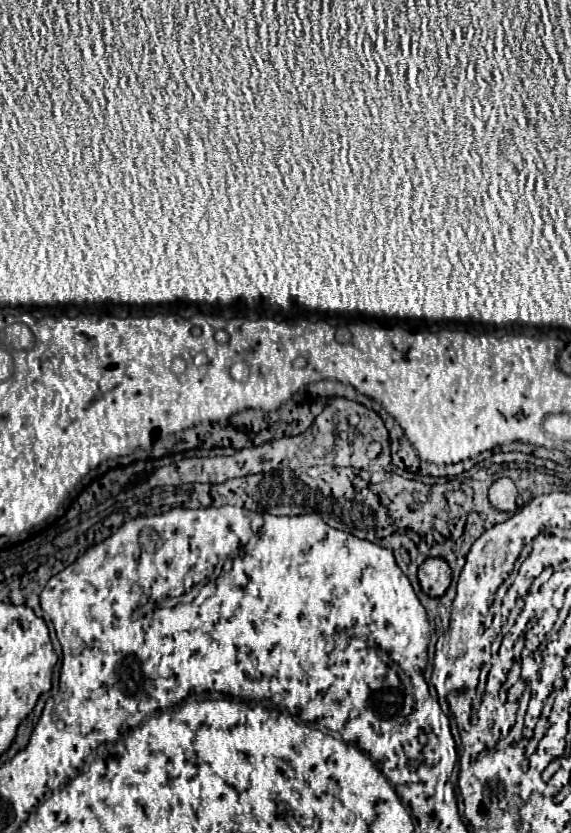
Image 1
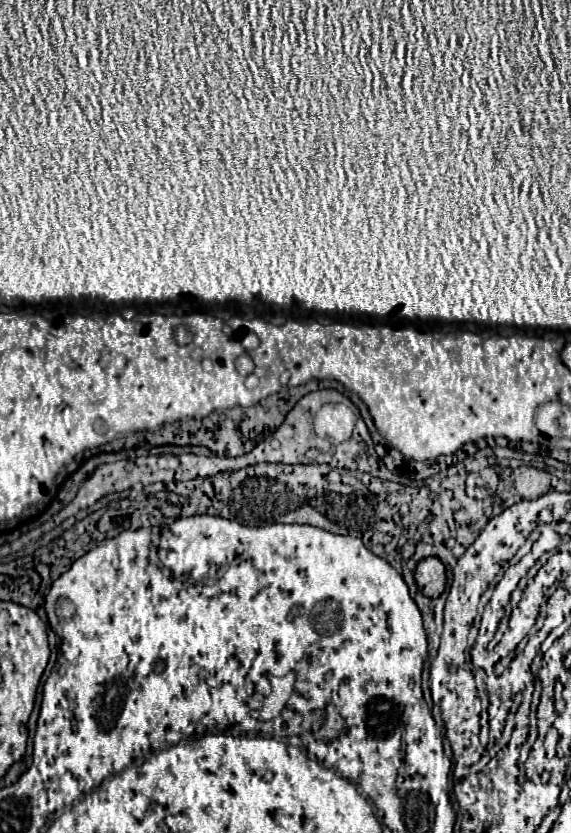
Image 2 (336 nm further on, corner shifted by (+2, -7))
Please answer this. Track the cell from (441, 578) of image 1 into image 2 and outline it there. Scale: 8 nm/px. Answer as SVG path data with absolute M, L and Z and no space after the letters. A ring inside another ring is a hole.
M424 558L414 570L418 588L428 598L438 598L446 588L446 570L438 558Z

